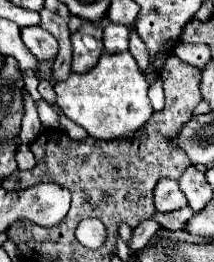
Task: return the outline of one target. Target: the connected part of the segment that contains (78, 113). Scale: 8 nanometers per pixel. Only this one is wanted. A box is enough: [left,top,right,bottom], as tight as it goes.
[54,51,154,141]

